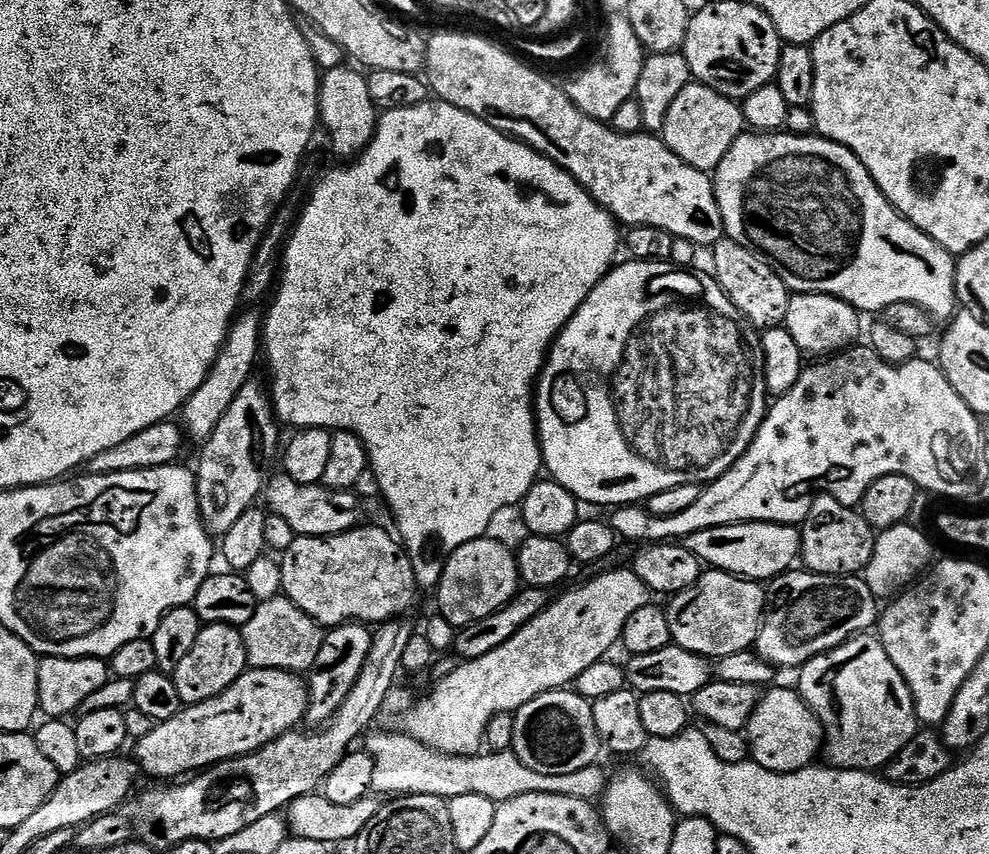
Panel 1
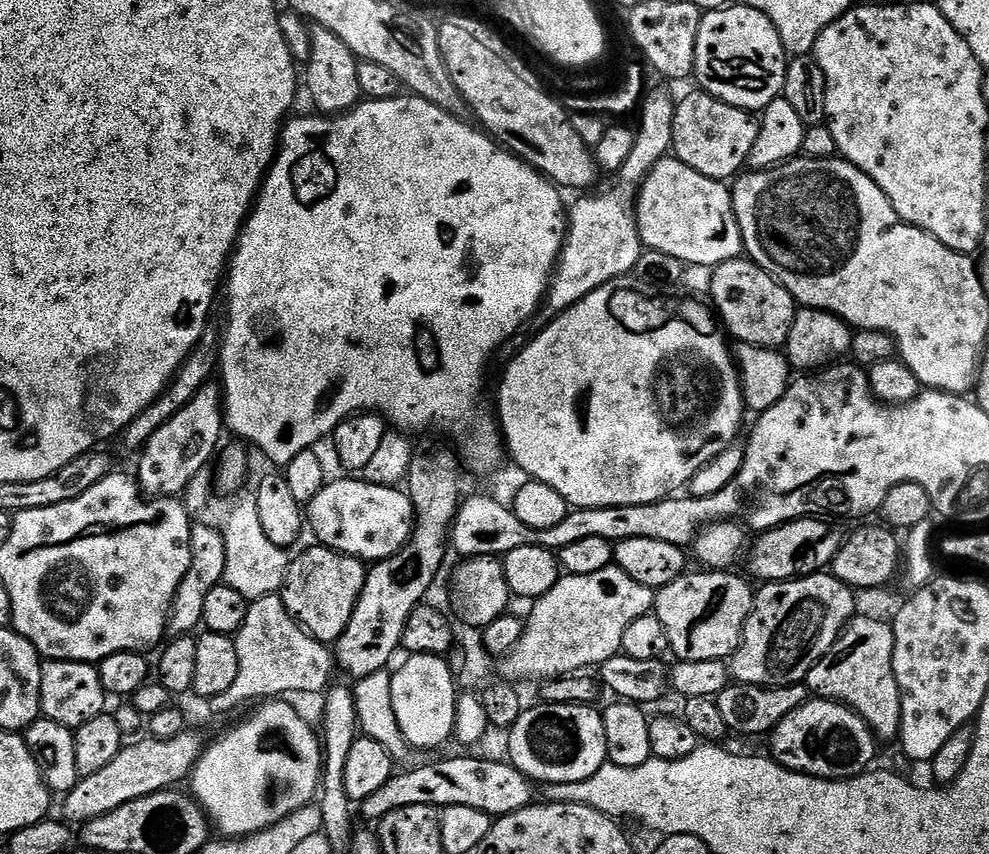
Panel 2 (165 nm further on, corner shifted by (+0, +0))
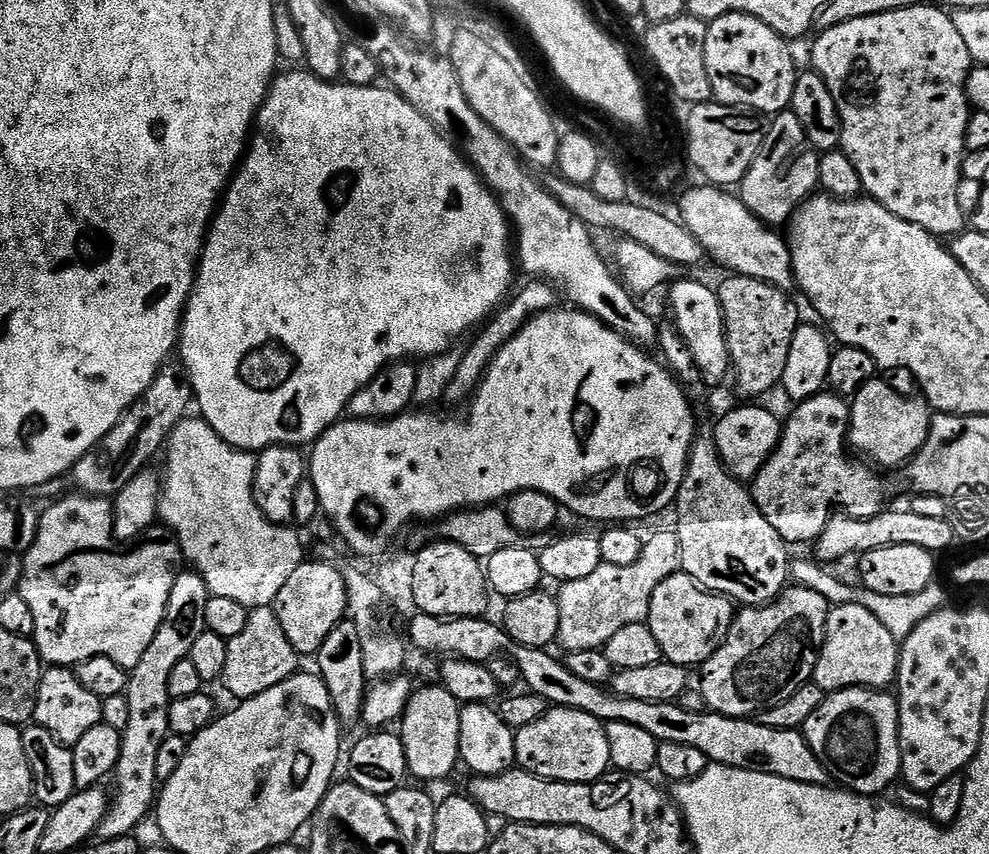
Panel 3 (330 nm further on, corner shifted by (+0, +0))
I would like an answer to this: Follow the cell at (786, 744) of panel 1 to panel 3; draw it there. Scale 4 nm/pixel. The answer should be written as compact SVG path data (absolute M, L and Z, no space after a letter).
M844 688L841 692L825 695L822 706L810 718L806 718L802 729L810 750L826 766L829 777L839 787L856 793L857 796L879 797L900 775L900 723L895 695L879 688Z

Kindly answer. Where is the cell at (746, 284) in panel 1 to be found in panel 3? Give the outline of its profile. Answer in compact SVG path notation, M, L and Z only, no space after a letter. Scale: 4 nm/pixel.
M739 274L727 278L729 280L720 288L718 303L724 312L724 329L728 335L728 353L732 359L734 380L736 376L736 388L744 396L764 396L780 384L786 370L786 358L790 358L790 342L794 342L794 334L802 323L802 317L796 313L796 304L791 300L793 297L781 288Z

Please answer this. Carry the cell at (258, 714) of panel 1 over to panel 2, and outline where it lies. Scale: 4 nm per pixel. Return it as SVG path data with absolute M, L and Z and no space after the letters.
M186 730L169 740L147 739L137 739L132 742L137 744L129 743L121 747L118 758L98 770L98 774L81 776L63 797L63 819L87 822L102 818L102 814L110 814L110 810L118 810L118 806L126 806L126 802L134 802L134 798L146 798L155 792L175 789L179 780L187 781L191 777L192 767L206 747L205 741L200 741L199 734L192 730Z

